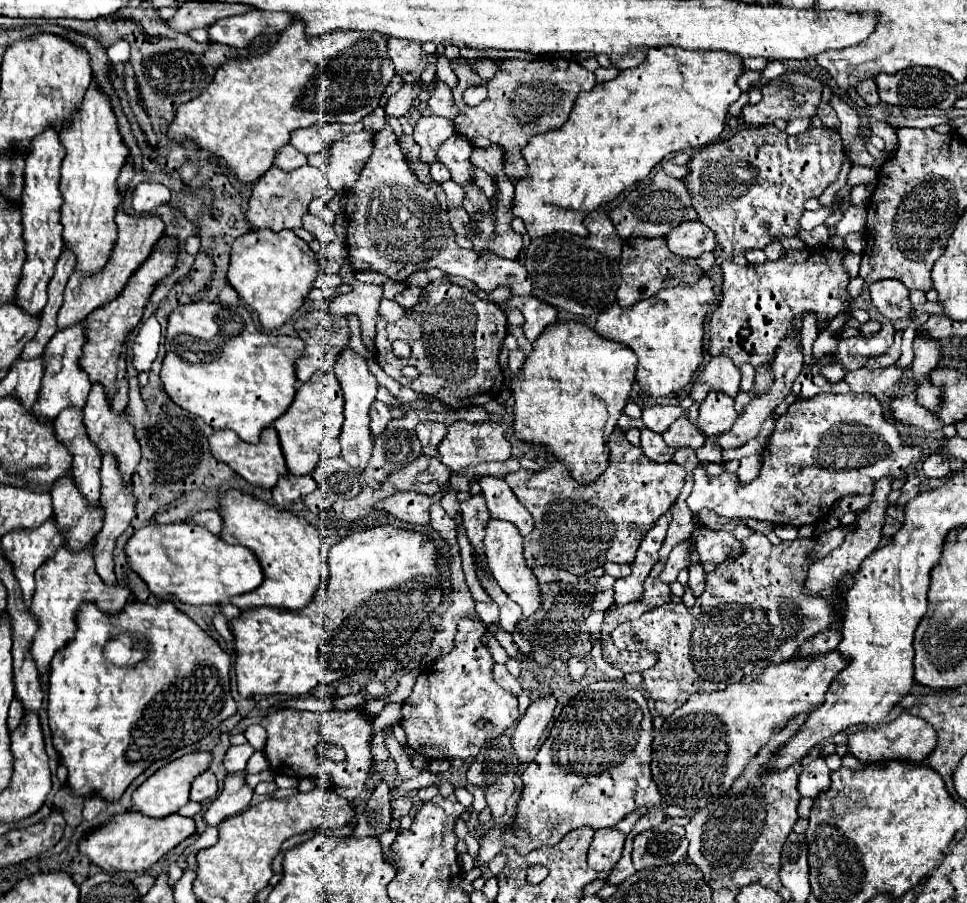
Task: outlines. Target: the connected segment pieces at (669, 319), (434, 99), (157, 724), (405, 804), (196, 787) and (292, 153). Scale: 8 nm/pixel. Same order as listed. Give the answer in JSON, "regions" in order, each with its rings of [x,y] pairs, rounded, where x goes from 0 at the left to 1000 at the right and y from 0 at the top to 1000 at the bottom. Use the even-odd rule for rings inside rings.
{"regions":[[[[726,306],[720,315],[716,315],[716,323],[699,317],[685,321],[674,332],[664,332],[654,341],[641,341],[639,337],[633,337],[616,352],[614,365],[618,368],[618,372],[641,379],[656,388],[656,392],[660,394],[658,408],[660,427],[664,430],[666,436],[683,441],[705,432],[728,401],[726,354],[734,346],[736,334],[738,334],[736,310]]],[[[453,91],[451,100],[449,100],[449,106],[445,106],[445,111],[443,111],[443,120],[449,126],[459,128],[463,133],[469,133],[474,128],[474,120],[467,111],[467,100],[459,91]]],[[[137,667],[120,682],[108,682],[99,669],[85,669],[79,693],[77,711],[60,720],[54,731],[50,757],[54,824],[62,837],[62,846],[70,853],[68,870],[77,882],[101,882],[110,888],[122,888],[128,875],[153,848],[178,837],[190,826],[203,824],[244,788],[244,777],[238,769],[236,724],[203,689],[182,676],[178,667],[168,667],[163,671]],[[126,700],[141,700],[153,711],[151,731],[141,738],[120,738],[108,729],[105,720],[110,711]]],[[[422,882],[405,886],[405,906],[414,908],[418,901],[424,901],[424,897],[426,897],[426,886]]],[[[215,853],[215,855],[207,857],[207,859],[201,864],[196,886],[201,886],[201,888],[211,888],[211,886],[219,886],[223,879],[225,879],[223,859]]],[[[296,159],[294,164],[287,166],[285,171],[285,177],[283,177],[283,184],[292,186],[292,188],[302,188],[302,186],[310,186],[314,184],[319,177],[312,168],[308,168],[306,164],[302,164],[302,159]]]]}

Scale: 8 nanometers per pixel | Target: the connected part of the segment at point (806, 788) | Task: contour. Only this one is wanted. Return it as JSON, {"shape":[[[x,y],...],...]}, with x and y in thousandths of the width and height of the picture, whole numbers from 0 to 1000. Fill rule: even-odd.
{"shape":[[[844,839],[842,844],[838,844],[831,855],[827,857],[827,866],[825,866],[825,875],[829,882],[838,882],[844,884],[850,877],[856,877],[860,864],[858,864],[858,850],[854,848],[852,839]]]}

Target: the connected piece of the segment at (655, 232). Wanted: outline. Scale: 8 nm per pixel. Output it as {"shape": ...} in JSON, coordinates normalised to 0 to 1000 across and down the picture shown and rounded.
{"shape":[[[683,188],[674,197],[672,208],[668,206],[668,210],[666,210],[662,206],[658,210],[654,210],[645,219],[645,224],[631,235],[631,241],[633,241],[635,250],[637,250],[637,255],[641,257],[641,264],[645,261],[645,266],[651,266],[651,264],[660,264],[660,261],[666,261],[666,264],[689,261],[695,252],[703,250],[705,246],[720,244],[722,239],[720,239],[720,233],[716,230],[714,213],[711,213],[707,199],[695,197],[687,188]]]}

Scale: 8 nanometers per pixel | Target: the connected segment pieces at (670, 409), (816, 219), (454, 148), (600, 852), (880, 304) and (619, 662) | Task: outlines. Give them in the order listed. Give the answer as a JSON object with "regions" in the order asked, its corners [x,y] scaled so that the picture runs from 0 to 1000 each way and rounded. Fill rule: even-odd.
{"regions":[[[[674,450],[664,456],[664,465],[674,478],[687,481],[693,474],[693,470],[707,458],[709,456],[703,450]]],[[[865,224],[865,226],[860,226],[860,228],[848,230],[848,233],[844,233],[844,235],[831,235],[831,237],[829,237],[829,244],[827,244],[827,250],[829,250],[831,255],[844,252],[846,248],[850,248],[850,246],[860,237],[860,230],[865,230],[865,228],[869,228],[869,226]]],[[[474,148],[461,155],[455,162],[455,168],[451,168],[453,179],[465,188],[467,199],[476,206],[480,206],[486,199],[486,168],[486,159]]],[[[637,917],[616,919],[612,937],[608,941],[608,957],[616,966],[629,966],[643,948],[647,926]]],[[[910,310],[900,315],[900,328],[906,343],[918,354],[937,352],[943,339],[939,332],[939,319],[929,310]]],[[[623,695],[620,700],[620,711],[623,711],[623,724],[625,729],[645,746],[649,744],[666,744],[678,735],[678,724],[676,722],[647,722],[635,715],[629,695]]]]}

